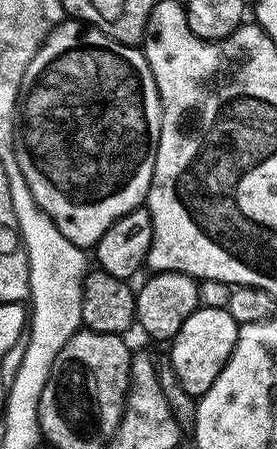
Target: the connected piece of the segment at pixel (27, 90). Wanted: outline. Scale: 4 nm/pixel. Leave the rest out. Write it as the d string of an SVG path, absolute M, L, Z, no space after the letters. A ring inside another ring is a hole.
M65 21L58 24L48 34L48 40L38 49L34 61L30 61L26 69L26 77L20 86L20 101L16 113L16 156L18 165L22 169L22 177L26 177L26 185L30 185L30 193L34 193L34 201L38 201L38 205L51 217L54 225L62 229L62 237L74 241L74 245L79 247L95 248L102 235L115 222L139 208L147 200L148 190L154 177L154 161L158 153L159 136L160 94L143 50L140 47L122 45L96 27L89 27L79 21Z

